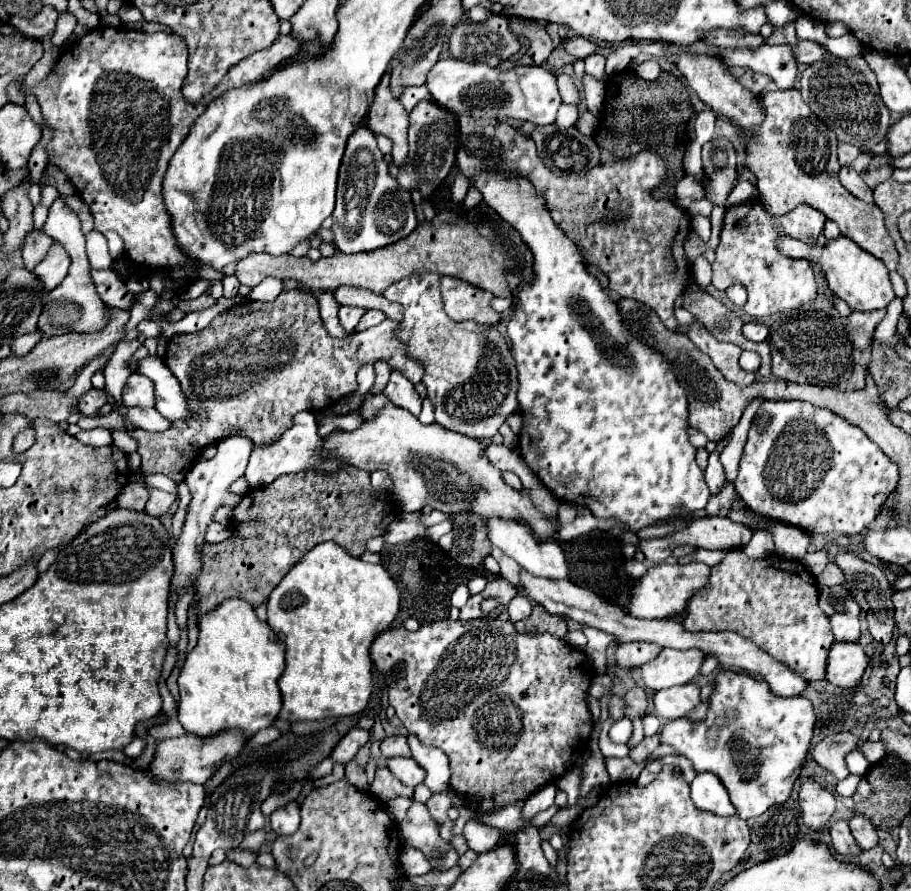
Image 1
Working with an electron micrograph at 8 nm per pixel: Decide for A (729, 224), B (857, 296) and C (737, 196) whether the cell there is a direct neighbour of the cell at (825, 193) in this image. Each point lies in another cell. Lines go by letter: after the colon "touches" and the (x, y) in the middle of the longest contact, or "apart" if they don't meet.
A: touches (792, 209)
B: touches (866, 251)
C: touches (756, 188)

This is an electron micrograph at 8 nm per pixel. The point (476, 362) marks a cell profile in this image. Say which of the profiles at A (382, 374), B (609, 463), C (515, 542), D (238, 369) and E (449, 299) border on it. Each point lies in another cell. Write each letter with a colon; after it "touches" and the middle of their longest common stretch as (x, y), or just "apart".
A: apart
B: touches (516, 370)
C: apart
D: touches (408, 351)
E: touches (450, 317)

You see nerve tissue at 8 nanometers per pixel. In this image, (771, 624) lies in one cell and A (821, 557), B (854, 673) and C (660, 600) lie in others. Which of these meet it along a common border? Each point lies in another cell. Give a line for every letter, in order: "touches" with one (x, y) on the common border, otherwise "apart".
A: touches (808, 569)
B: touches (825, 660)
C: touches (695, 591)

